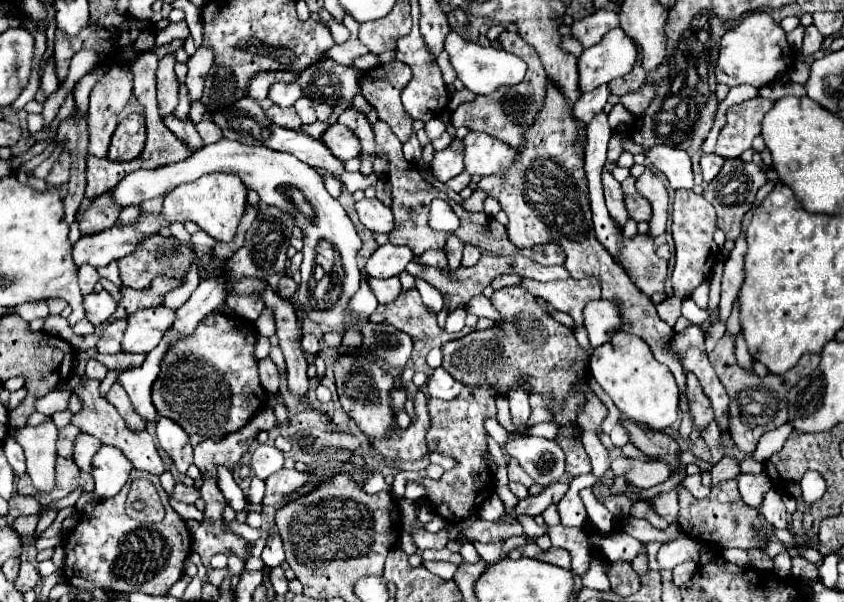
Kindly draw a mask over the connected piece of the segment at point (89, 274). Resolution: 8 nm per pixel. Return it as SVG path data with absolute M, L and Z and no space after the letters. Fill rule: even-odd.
M81 265L81 269L79 269L79 287L81 287L81 293L89 295L97 281L99 281L97 269L93 269L91 265Z

